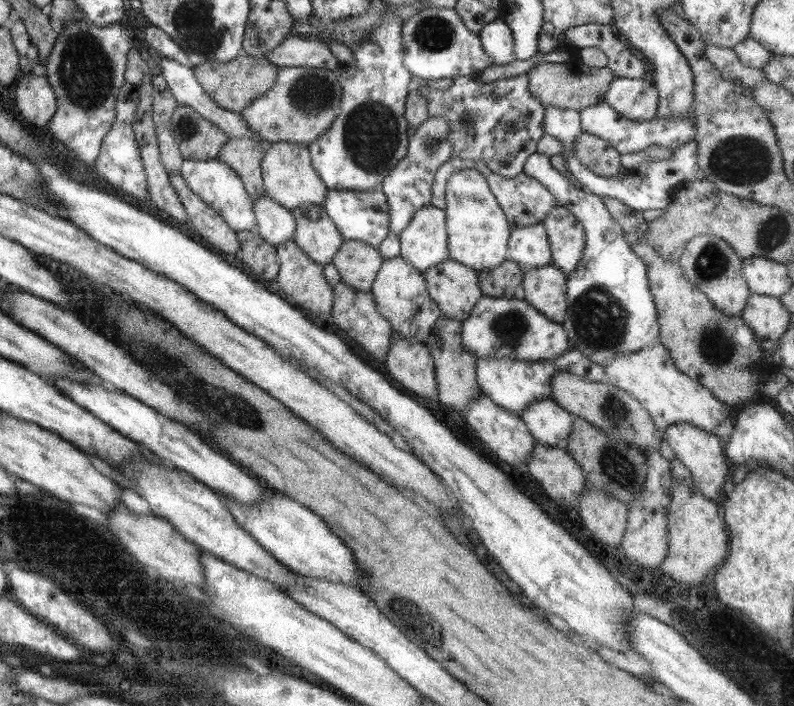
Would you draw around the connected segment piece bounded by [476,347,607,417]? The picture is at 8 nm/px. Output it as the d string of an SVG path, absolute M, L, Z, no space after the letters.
M571 347L562 356L553 360L540 362L522 362L521 360L510 360L485 356L477 359L477 383L481 392L486 395L494 404L509 410L518 416L535 402L548 400L553 396L552 378L558 371L567 371L578 377L583 377L590 382L606 382L607 376L600 364L594 364L588 360L579 350Z

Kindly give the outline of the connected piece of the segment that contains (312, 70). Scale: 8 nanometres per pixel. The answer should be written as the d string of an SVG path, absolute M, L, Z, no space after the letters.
M280 67L275 85L240 114L245 123L266 142L311 145L332 126L341 111L342 85L334 71L318 67Z

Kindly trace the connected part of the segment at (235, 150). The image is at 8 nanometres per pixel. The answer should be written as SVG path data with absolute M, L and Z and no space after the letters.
M232 138L220 149L217 159L227 164L242 179L246 192L253 198L258 200L265 196L264 181L262 174L262 159L266 147L262 142L255 138Z

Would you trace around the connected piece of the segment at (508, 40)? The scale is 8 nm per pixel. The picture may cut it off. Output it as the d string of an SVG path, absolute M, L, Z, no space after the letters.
M503 19L489 22L478 36L493 64L510 64L517 59L513 34Z

